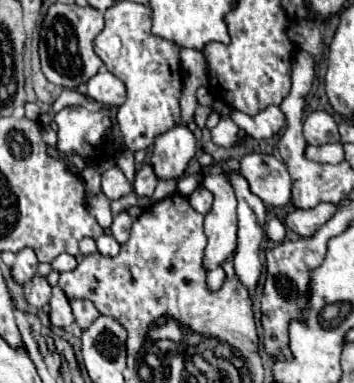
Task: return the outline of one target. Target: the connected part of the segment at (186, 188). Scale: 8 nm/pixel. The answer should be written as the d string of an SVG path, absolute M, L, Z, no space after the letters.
M193 174L193 176L187 176L177 181L177 193L184 196L190 196L191 192L199 186L199 182L203 180L203 174Z

